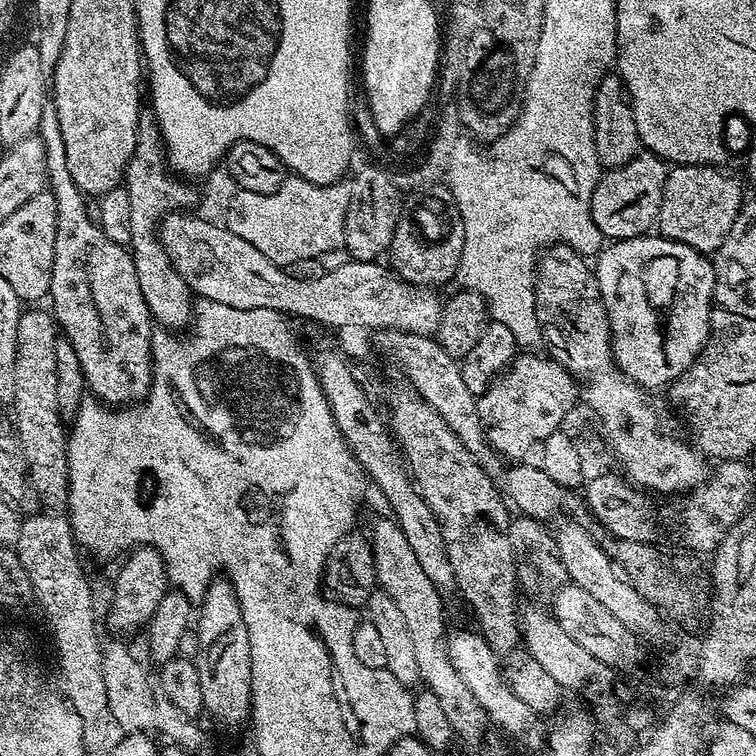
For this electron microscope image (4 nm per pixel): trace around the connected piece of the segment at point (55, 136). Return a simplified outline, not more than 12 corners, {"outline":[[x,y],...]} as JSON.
{"outline":[[42,110],[56,203],[48,296],[87,391],[131,406],[152,385],[152,311]]}

